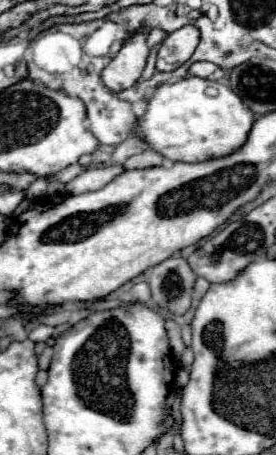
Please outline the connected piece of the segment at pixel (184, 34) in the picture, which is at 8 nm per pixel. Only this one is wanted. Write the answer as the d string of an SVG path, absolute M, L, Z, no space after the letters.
M191 24L171 32L159 48L157 70L169 72L169 70L179 68L183 62L187 62L191 58L197 44L199 44L199 30Z

